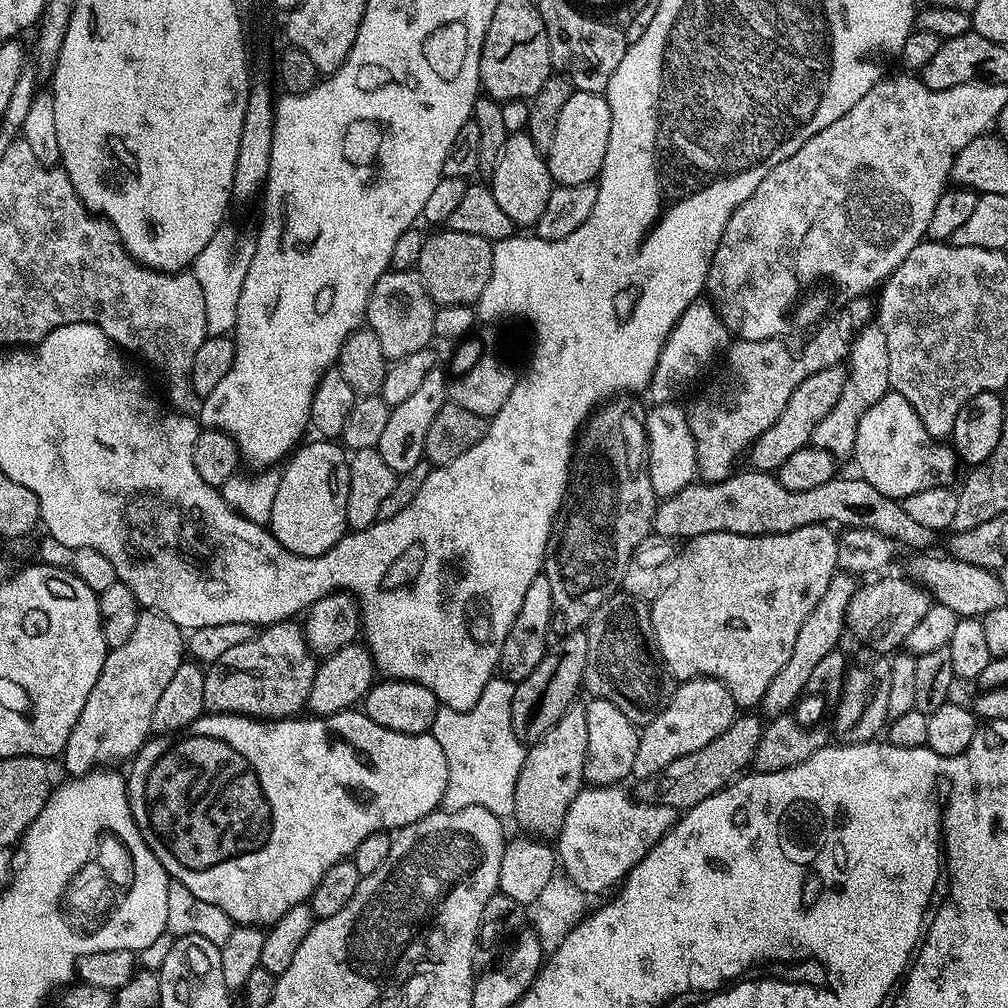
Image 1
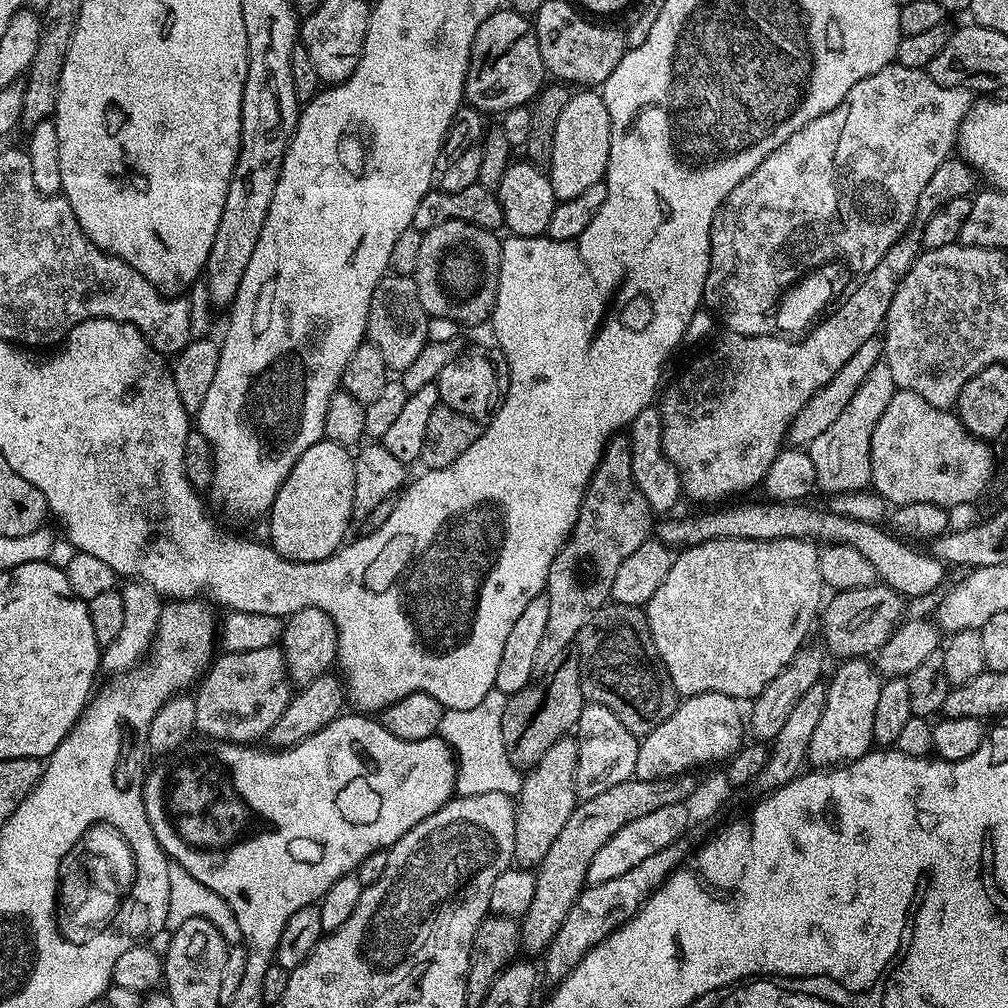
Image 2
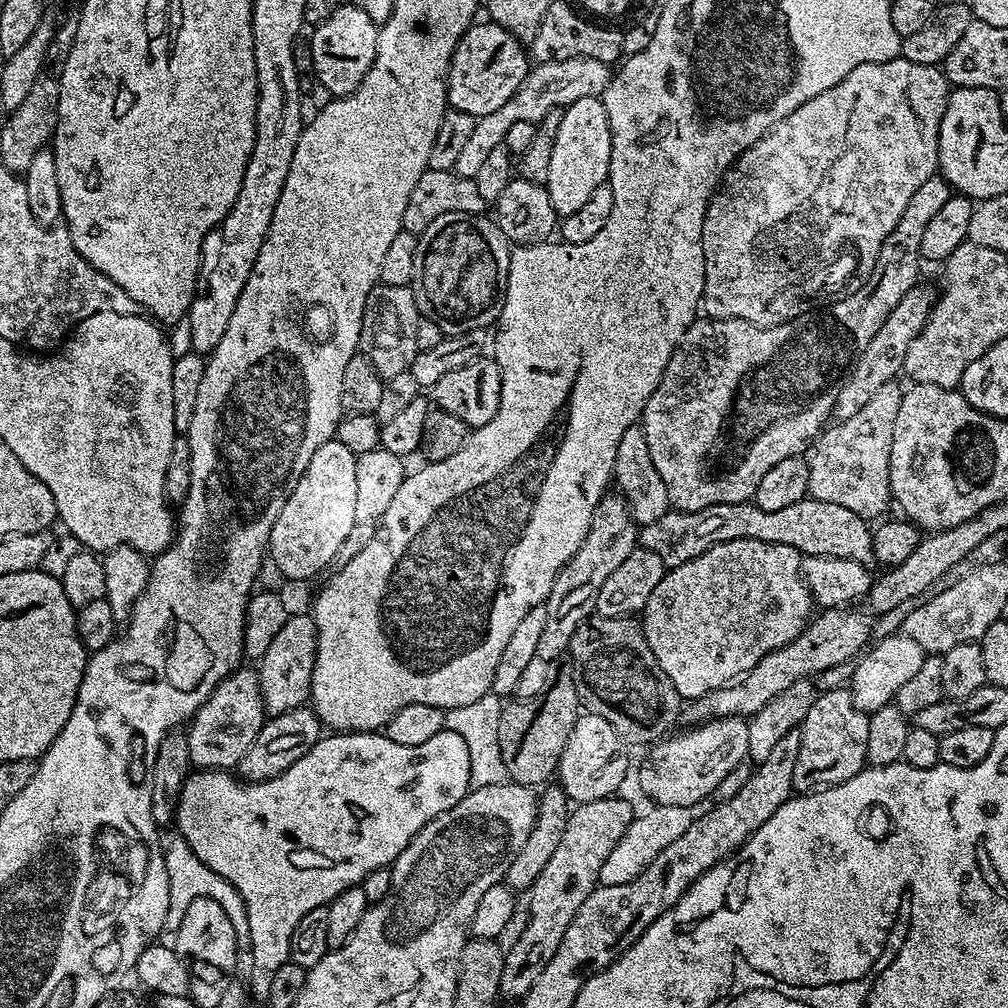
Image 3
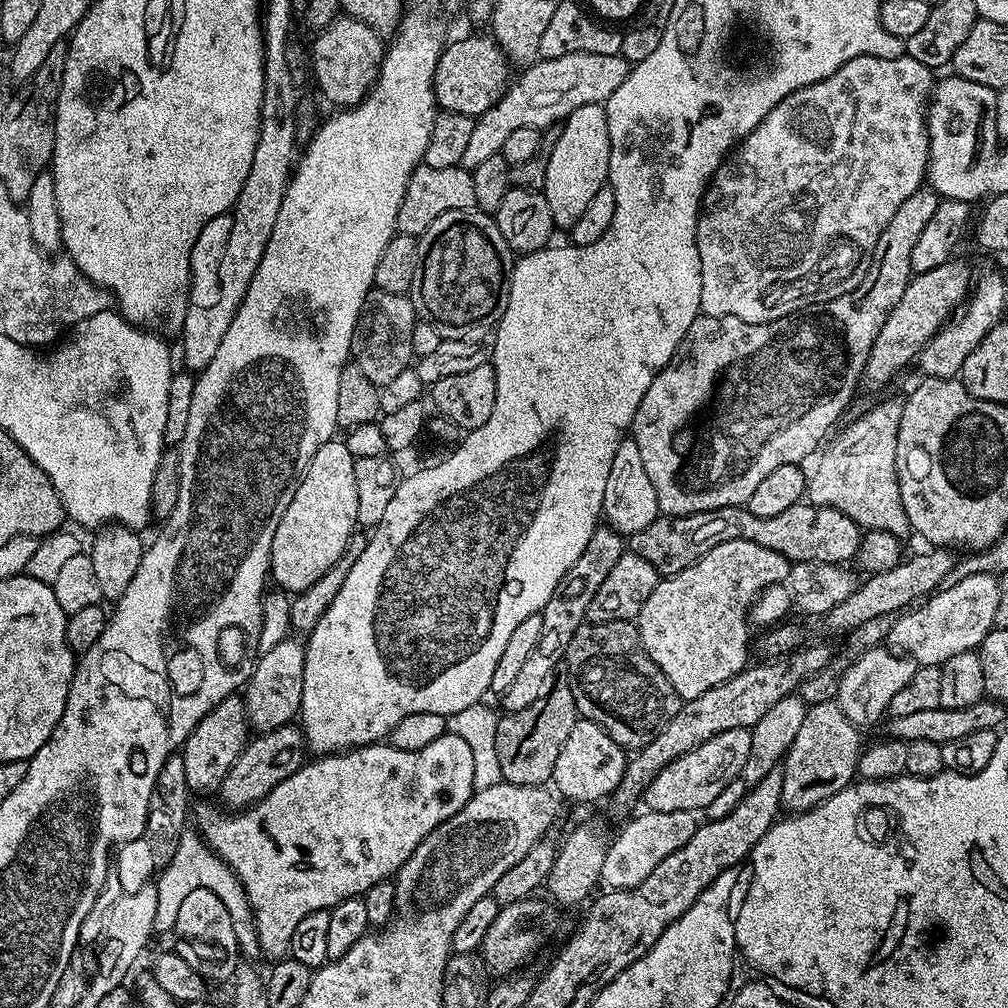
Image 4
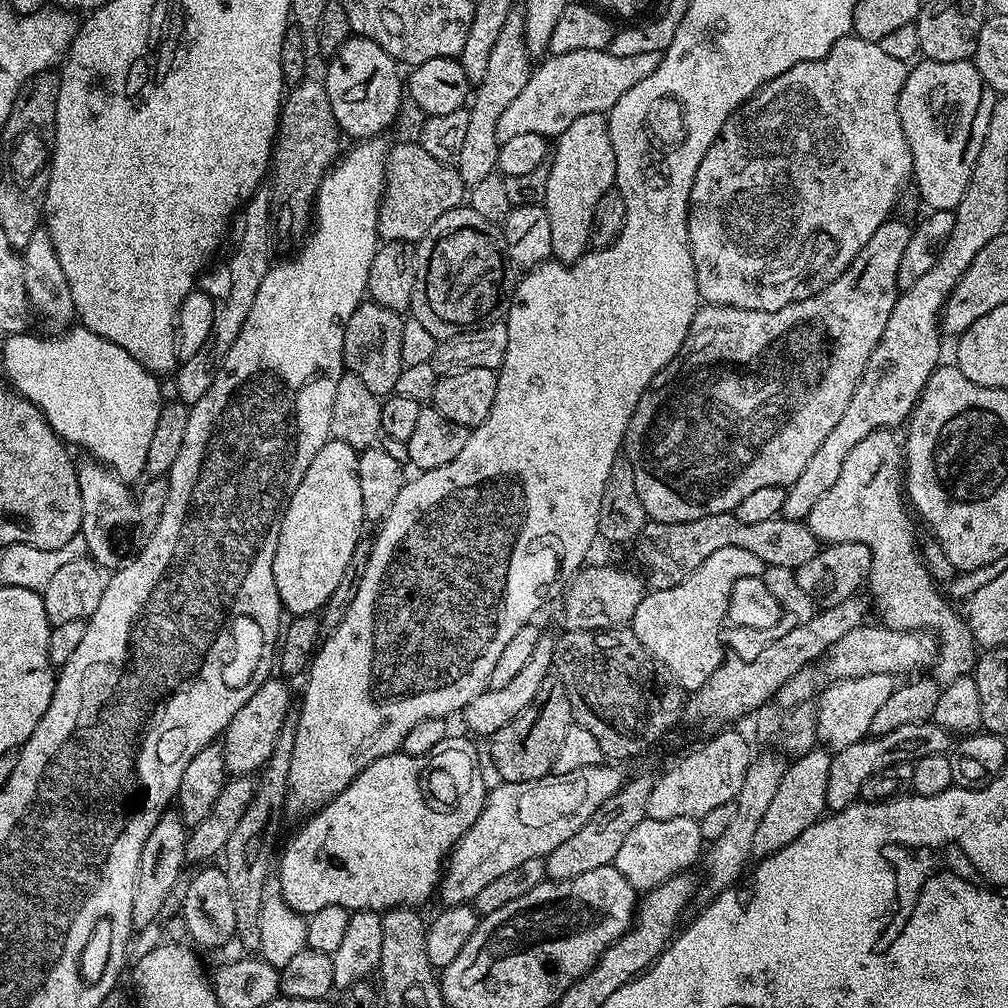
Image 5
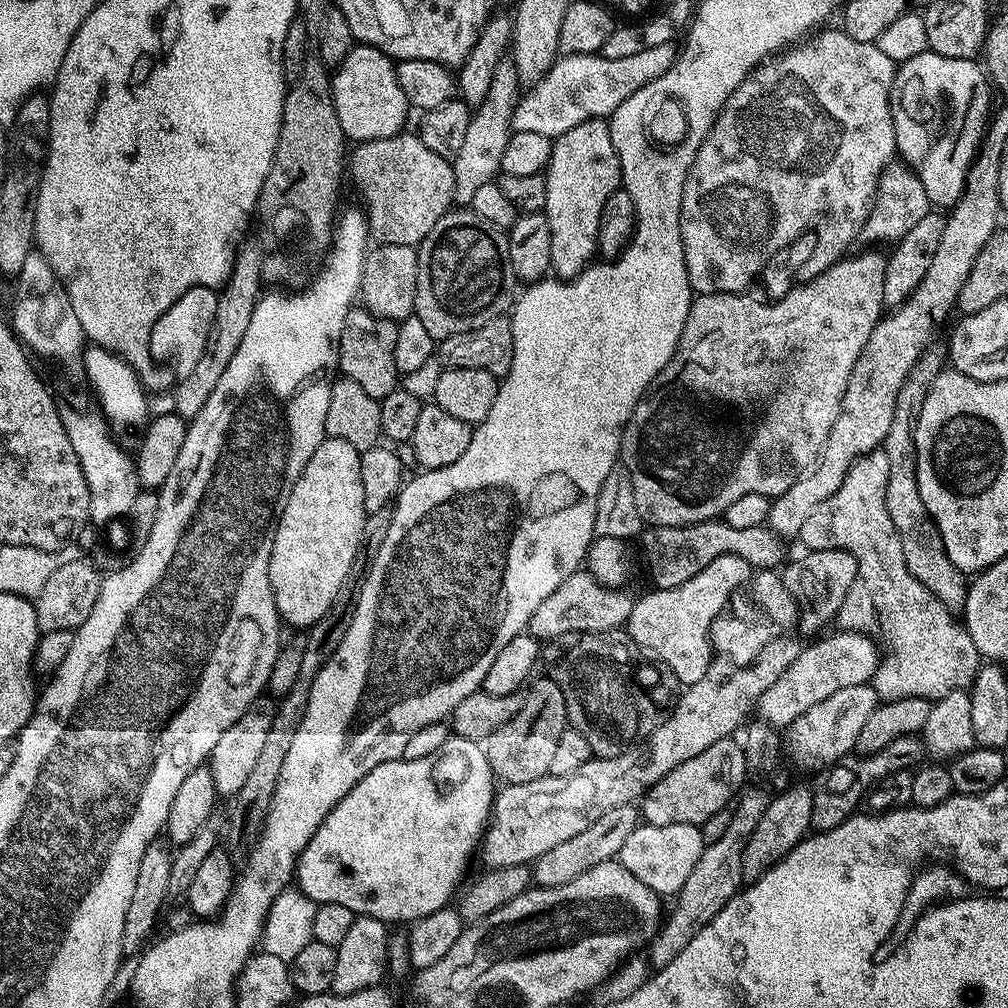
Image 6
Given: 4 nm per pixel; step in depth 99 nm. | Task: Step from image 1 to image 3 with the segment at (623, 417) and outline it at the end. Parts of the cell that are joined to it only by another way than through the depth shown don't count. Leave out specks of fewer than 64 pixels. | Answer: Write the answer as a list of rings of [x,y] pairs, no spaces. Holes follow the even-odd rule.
[[[604,494],[594,510],[586,538],[582,538],[578,550],[554,578],[554,586],[543,603],[546,626],[542,630],[542,639],[538,641],[538,650],[534,650],[516,687],[515,695],[519,699],[534,698],[534,694],[550,687],[560,661],[568,652],[570,638],[574,638],[574,630],[578,630],[580,623],[593,615],[602,582],[606,582],[606,578],[610,578],[610,574],[614,574],[614,570],[618,570],[618,566],[622,566],[622,562],[626,562],[637,547],[638,525],[632,519],[628,501],[619,494]]]

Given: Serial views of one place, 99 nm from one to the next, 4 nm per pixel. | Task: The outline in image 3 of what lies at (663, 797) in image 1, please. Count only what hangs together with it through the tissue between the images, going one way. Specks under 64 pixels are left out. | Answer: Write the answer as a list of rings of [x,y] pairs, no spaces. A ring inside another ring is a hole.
[[[608,796],[577,805],[568,816],[566,829],[542,873],[526,890],[528,916],[516,942],[505,951],[501,989],[508,990],[528,967],[539,967],[554,956],[566,927],[570,926],[579,906],[585,902],[597,884],[603,862],[610,856],[636,817],[636,810],[622,796]]]

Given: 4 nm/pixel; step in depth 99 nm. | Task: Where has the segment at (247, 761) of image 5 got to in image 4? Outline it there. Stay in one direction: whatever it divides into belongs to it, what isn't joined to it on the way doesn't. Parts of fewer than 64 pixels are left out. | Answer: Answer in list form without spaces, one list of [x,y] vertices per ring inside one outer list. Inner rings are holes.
[[[280,640],[264,657],[255,661],[243,693],[246,719],[257,733],[263,734],[297,719],[302,702],[304,649],[292,640]]]

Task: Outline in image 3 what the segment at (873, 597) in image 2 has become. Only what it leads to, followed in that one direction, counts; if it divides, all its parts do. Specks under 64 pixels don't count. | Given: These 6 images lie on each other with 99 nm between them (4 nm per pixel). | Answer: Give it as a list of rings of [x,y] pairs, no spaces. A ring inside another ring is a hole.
[[[856,606],[825,608],[817,611],[808,625],[786,646],[777,652],[766,654],[740,681],[727,688],[719,688],[700,697],[698,707],[709,717],[738,716],[751,718],[770,698],[774,698],[786,686],[803,678],[816,678],[819,672],[828,672],[839,664],[855,661],[869,647],[872,636],[872,620]]]

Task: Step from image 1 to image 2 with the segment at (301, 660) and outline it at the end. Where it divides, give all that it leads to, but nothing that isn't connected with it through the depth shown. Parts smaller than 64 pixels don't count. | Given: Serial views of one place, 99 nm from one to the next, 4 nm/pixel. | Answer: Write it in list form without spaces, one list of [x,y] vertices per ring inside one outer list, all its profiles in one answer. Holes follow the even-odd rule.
[[[275,646],[245,653],[225,651],[220,655],[213,659],[194,692],[196,732],[226,744],[251,745],[256,742],[252,740],[263,741],[294,695],[283,648]]]

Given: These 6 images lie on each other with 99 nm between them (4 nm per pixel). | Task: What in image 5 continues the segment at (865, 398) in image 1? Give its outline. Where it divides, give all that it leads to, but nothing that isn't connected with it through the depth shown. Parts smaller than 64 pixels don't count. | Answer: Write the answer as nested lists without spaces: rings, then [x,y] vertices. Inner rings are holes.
[[[892,428],[874,430],[866,434],[866,438],[862,438],[862,442],[854,446],[854,450],[850,450],[850,454],[846,454],[846,462],[842,462],[842,474],[838,474],[834,486],[830,486],[830,490],[826,490],[826,494],[822,494],[818,502],[814,502],[814,510],[810,510],[806,523],[821,541],[830,544],[862,542],[870,546],[872,550],[870,589],[872,588],[873,594],[877,596],[876,604],[884,615],[883,627],[932,630],[935,624],[952,623],[954,616],[950,613],[949,601],[936,593],[936,588],[932,585],[932,576],[924,569],[924,564],[920,561],[920,552],[916,549],[916,532],[912,529],[913,517],[906,507],[906,496],[902,491],[902,444],[899,439],[896,441],[894,433]]]

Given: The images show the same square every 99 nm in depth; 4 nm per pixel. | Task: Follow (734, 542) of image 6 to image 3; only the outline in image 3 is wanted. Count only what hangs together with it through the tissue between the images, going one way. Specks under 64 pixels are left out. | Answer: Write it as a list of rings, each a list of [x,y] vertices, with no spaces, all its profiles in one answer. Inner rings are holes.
[[[805,498],[785,506],[783,510],[762,510],[755,502],[742,504],[719,504],[702,510],[677,512],[669,510],[655,522],[643,525],[638,532],[641,547],[652,549],[662,559],[665,569],[677,568],[684,562],[700,557],[706,550],[722,542],[757,540],[782,546],[794,546],[805,556],[833,556],[850,558],[869,566],[877,563],[878,557],[872,544],[873,529],[863,516],[846,510],[834,502],[822,502]]]

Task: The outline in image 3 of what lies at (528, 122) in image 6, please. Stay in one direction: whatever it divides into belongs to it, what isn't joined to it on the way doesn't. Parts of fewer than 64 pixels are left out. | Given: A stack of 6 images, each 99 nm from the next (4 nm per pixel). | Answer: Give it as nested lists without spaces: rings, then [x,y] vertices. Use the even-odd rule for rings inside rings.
[[[594,59],[559,60],[549,64],[536,64],[529,71],[518,94],[514,98],[510,98],[510,102],[506,102],[506,106],[494,110],[494,114],[486,114],[477,119],[470,139],[467,140],[459,154],[454,169],[456,175],[466,180],[475,178],[478,169],[482,167],[482,162],[486,162],[487,156],[490,155],[490,150],[494,150],[494,146],[504,143],[506,130],[510,130],[510,126],[514,126],[514,122],[530,122],[535,125],[554,108],[565,109],[569,104],[578,102],[580,98],[600,96],[609,79],[609,65]]]

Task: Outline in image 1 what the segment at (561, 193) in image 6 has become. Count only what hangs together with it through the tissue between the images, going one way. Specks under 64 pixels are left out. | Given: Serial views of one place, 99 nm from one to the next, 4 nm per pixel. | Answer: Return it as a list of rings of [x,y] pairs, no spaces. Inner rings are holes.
[[[573,91],[570,102],[562,106],[554,146],[546,153],[548,169],[556,184],[578,186],[591,184],[599,177],[606,158],[606,142],[610,142],[610,106],[599,92]]]

